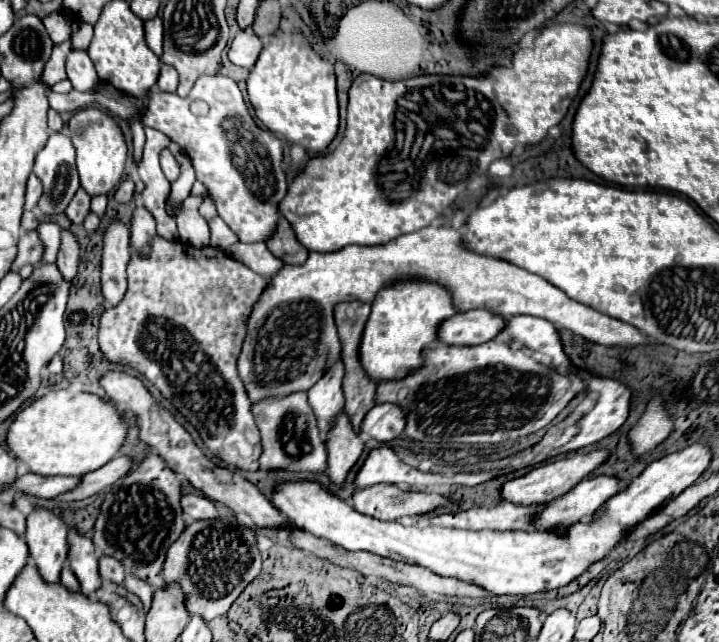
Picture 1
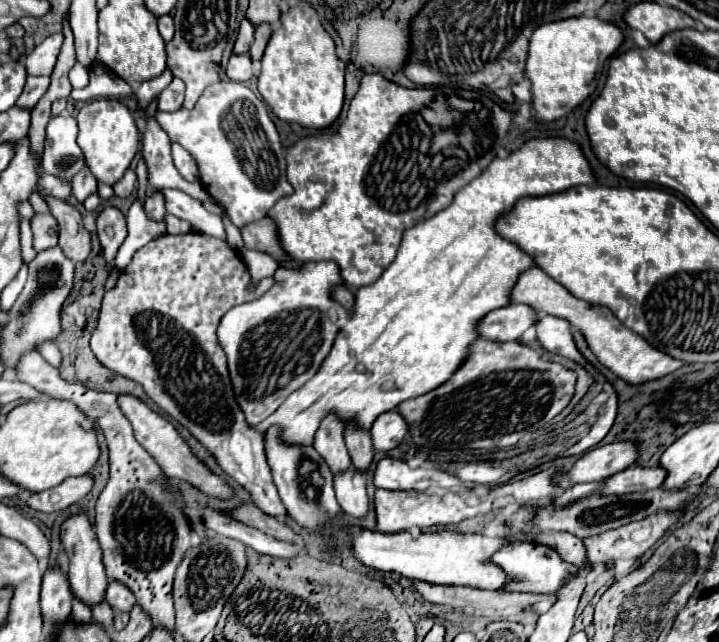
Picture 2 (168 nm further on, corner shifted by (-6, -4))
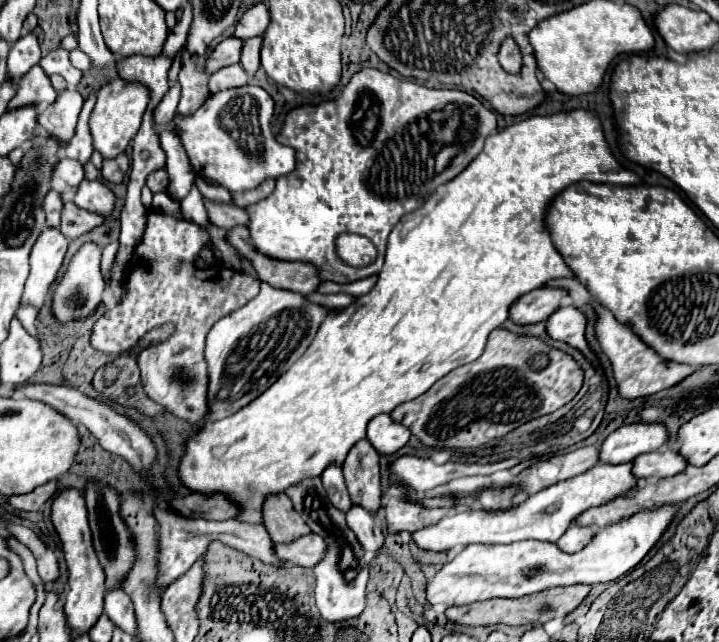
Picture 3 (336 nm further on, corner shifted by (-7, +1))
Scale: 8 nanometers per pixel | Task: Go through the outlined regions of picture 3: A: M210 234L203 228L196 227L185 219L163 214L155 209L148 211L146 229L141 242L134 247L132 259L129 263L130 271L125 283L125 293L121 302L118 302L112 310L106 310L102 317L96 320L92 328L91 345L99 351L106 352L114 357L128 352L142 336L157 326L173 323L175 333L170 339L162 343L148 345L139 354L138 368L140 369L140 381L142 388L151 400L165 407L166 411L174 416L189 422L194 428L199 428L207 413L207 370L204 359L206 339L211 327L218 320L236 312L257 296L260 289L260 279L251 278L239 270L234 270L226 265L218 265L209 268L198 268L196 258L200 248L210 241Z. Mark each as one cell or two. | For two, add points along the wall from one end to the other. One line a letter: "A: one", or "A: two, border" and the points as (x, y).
A: one

